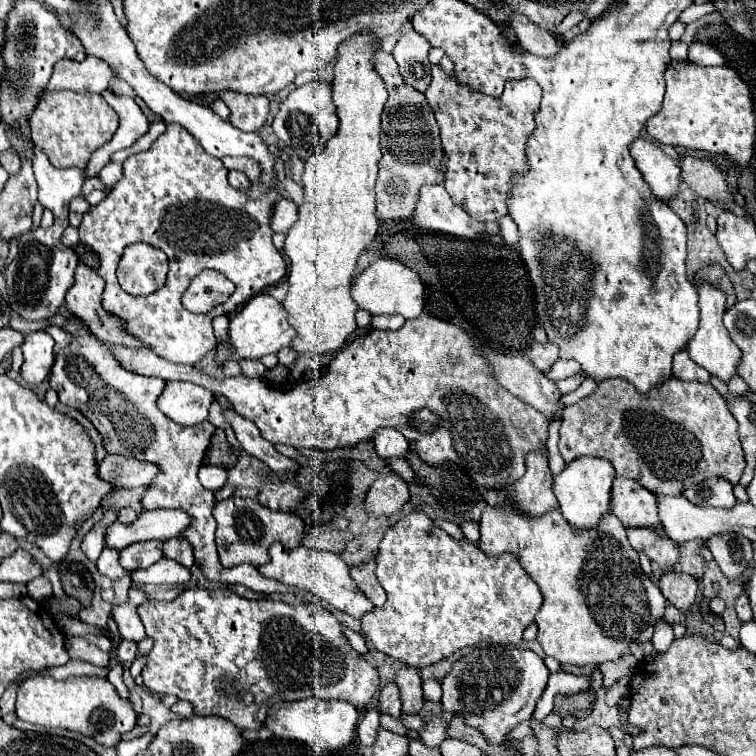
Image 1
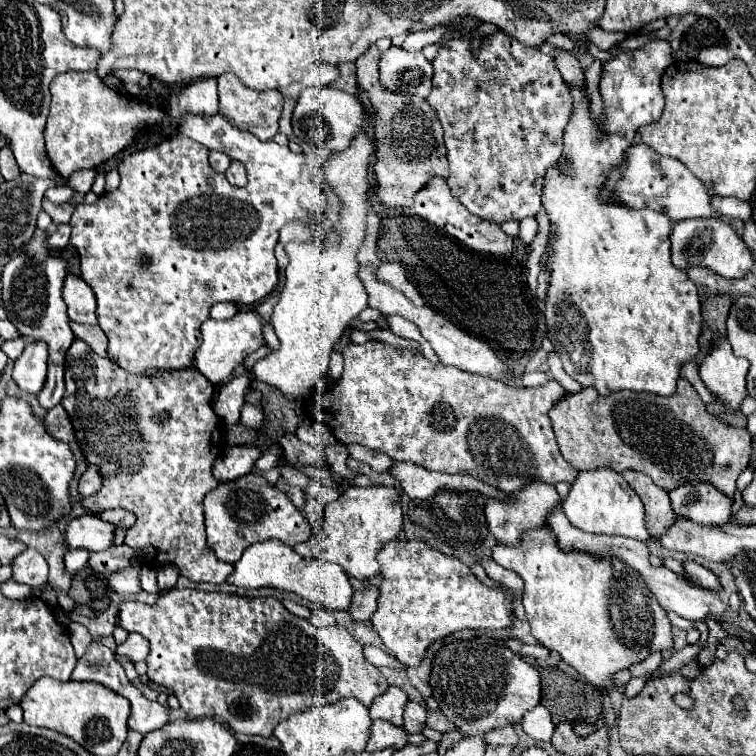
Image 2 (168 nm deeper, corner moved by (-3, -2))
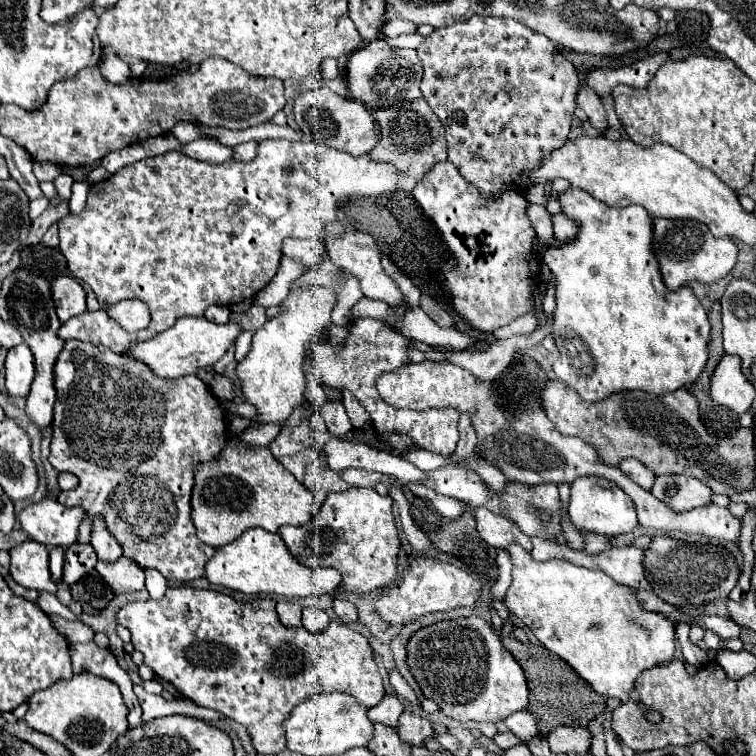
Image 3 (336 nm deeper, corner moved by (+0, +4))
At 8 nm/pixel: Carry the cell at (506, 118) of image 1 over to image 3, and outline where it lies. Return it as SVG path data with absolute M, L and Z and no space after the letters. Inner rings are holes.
M472 17L462 23L434 29L416 51L424 65L424 99L446 131L448 161L488 201L506 191L526 193L532 183L522 185L524 173L530 171L530 167L538 167L550 151L562 147L568 139L578 91L574 65L548 37L504 17Z

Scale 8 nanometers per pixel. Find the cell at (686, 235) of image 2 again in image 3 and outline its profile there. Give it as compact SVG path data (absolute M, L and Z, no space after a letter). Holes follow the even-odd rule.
M654 219L654 253L658 257L664 283L666 283L666 287L670 287L670 291L676 291L678 287L686 285L692 279L702 281L702 283L714 283L722 277L726 277L734 269L736 259L738 259L738 247L736 247L734 239L714 237L704 223L694 221L694 219Z

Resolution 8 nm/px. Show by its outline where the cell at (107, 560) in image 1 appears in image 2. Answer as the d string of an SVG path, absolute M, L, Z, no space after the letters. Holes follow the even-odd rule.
M145 564L142 565L140 583L141 588L145 589L147 593L159 593L159 587L157 587L157 569L148 567Z

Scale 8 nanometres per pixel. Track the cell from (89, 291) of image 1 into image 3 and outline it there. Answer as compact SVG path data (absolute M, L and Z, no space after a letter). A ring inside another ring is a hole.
M60 275L52 281L52 297L56 303L56 313L62 319L62 323L86 311L86 291L70 275Z

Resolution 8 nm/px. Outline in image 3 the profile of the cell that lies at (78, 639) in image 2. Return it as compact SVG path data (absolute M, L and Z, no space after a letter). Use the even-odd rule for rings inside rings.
M82 643L82 645L70 645L70 655L74 673L88 671L92 675L102 675L120 687L124 701L130 709L130 713L128 713L128 727L130 729L134 729L136 725L142 723L142 719L140 719L142 709L138 703L138 697L132 691L130 675L116 663L110 649L102 649L96 643Z

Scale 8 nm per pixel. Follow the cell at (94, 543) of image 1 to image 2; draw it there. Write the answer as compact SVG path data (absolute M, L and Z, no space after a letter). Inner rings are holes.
M75 549L75 551L67 551L65 553L65 571L69 575L75 575L79 569L85 567L85 557L89 557L89 553Z

